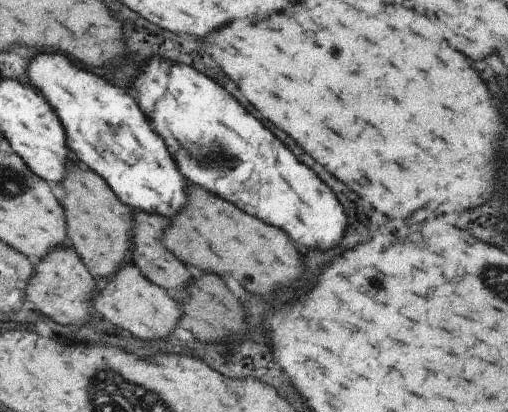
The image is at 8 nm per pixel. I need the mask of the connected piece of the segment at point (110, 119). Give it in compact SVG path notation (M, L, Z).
M58 53L34 55L26 65L26 79L30 79L32 87L36 87L42 93L42 97L48 101L48 105L56 111L66 131L66 147L70 147L69 151L74 155L74 159L82 161L89 170L92 169L98 177L102 177L123 204L130 209L142 209L142 211L150 211L152 207L154 213L164 217L174 215L184 205L186 199L184 181L174 161L168 157L162 139L156 133L152 133L152 127L148 125L146 117L140 113L136 101L130 95L126 95L120 87L114 87L102 77L96 77L94 73L88 73L72 65L64 55Z

